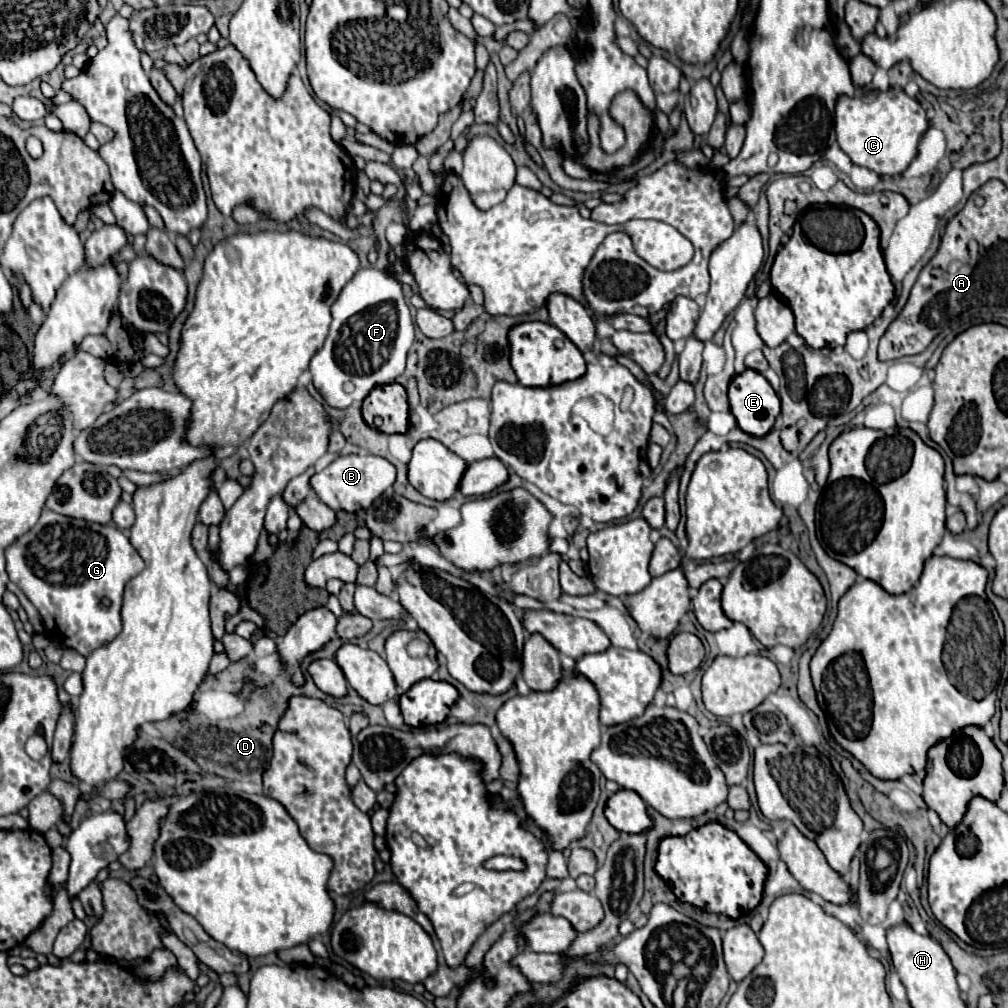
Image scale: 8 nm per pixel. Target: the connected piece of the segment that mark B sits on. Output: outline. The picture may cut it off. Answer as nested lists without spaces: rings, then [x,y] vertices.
[[[350,454],[350,456],[338,456],[322,472],[316,472],[310,478],[310,488],[316,492],[320,502],[330,506],[332,510],[358,512],[368,508],[386,488],[390,488],[394,484],[394,476],[396,468],[388,460],[372,454],[362,454],[362,456]]]

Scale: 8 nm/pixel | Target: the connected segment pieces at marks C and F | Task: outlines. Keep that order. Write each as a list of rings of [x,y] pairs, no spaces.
[[[902,88],[886,92],[870,90],[856,96],[840,96],[836,102],[836,136],[848,158],[868,170],[884,174],[902,174],[918,154],[918,140],[928,128],[926,112],[916,98],[910,98]]]
[[[360,268],[354,278],[344,286],[338,300],[332,304],[332,324],[330,334],[324,346],[310,360],[310,372],[314,388],[324,396],[324,400],[334,408],[348,408],[356,400],[364,400],[366,392],[374,388],[374,384],[390,384],[394,382],[406,368],[406,354],[414,340],[414,322],[410,310],[404,302],[404,294],[400,282],[386,272],[376,268]]]

